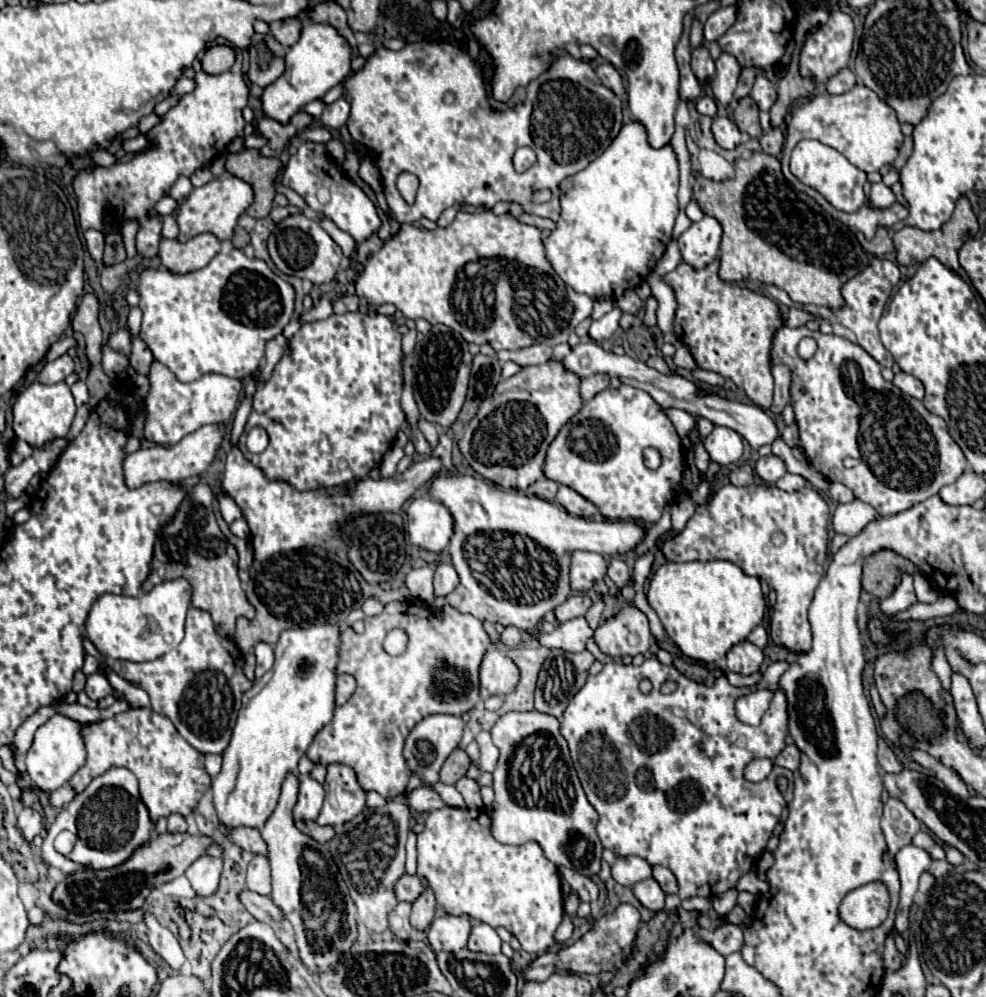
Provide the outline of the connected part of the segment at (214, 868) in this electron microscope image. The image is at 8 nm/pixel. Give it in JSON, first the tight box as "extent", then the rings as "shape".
{"extent":[185,856,223,896],"shape":[[[201,856],[199,860],[195,860],[187,868],[185,876],[191,882],[193,890],[197,892],[197,896],[211,896],[217,890],[219,876],[221,876],[221,868],[223,868],[221,858]]]}

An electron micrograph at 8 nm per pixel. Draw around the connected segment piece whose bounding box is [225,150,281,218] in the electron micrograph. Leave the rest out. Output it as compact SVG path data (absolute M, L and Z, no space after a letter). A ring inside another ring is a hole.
M241 150L235 154L225 154L225 170L241 180L245 180L255 194L253 204L245 210L245 214L253 218L265 218L271 210L275 188L273 182L277 172L281 170L281 162L277 158L263 158L257 150Z

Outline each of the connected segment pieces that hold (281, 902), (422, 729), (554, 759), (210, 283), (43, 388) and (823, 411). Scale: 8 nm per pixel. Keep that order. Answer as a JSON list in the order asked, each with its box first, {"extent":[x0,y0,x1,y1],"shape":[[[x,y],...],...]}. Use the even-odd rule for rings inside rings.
[{"extent":[263,772,357,972],"shape":[[[289,772],[277,802],[275,812],[263,826],[263,840],[269,846],[269,862],[271,862],[271,878],[273,892],[271,900],[285,912],[289,922],[295,928],[299,958],[313,972],[331,968],[341,954],[351,948],[357,940],[357,924],[355,924],[355,904],[349,898],[347,884],[343,882],[339,868],[335,866],[329,846],[319,846],[313,838],[297,830],[293,822],[293,806],[297,804],[297,774]]]},{"extent":[403,714,463,784],"shape":[[[431,714],[417,722],[417,726],[409,732],[403,748],[403,756],[409,764],[409,768],[427,784],[435,784],[439,780],[441,764],[447,760],[447,756],[457,748],[461,736],[463,736],[463,720],[461,716],[449,716],[449,714]]]},{"extent":[489,710,603,876],"shape":[[[531,710],[507,712],[491,728],[493,744],[499,748],[499,760],[493,772],[495,800],[489,806],[491,834],[497,842],[511,846],[537,842],[545,858],[555,866],[567,866],[593,876],[599,872],[603,850],[595,834],[599,816],[581,788],[559,726],[557,718]]]},{"extent":[137,248,295,382],"shape":[[[237,248],[229,254],[219,252],[205,268],[187,274],[145,268],[137,278],[137,292],[143,312],[139,336],[179,382],[193,382],[207,372],[239,380],[255,374],[267,342],[281,334],[295,314],[295,288],[273,274],[263,260],[247,258]],[[245,272],[255,272],[255,280],[247,280]]]},{"extent":[13,382,75,440],"shape":[[[33,382],[31,386],[27,386],[17,402],[13,404],[13,430],[17,434],[17,438],[21,440],[53,440],[55,436],[65,436],[71,428],[71,422],[75,418],[75,400],[71,394],[71,388],[65,382],[57,382],[57,384],[41,384],[41,382]]]},{"extent":[771,326,967,518],"shape":[[[781,326],[773,340],[771,362],[783,364],[793,372],[791,406],[795,410],[795,420],[799,426],[799,444],[805,452],[807,460],[819,472],[823,472],[827,476],[827,480],[841,482],[849,490],[853,490],[853,496],[857,500],[871,504],[883,518],[889,518],[893,514],[913,508],[915,504],[937,494],[945,484],[955,482],[965,472],[967,460],[965,460],[961,448],[949,436],[945,422],[939,416],[931,414],[923,406],[923,402],[903,394],[891,382],[885,382],[881,376],[879,362],[875,358],[869,358],[869,354],[865,350],[861,350],[861,346],[857,346],[841,336],[835,336],[835,334],[813,332],[807,326],[799,326],[799,328]],[[801,336],[815,338],[815,342],[819,346],[815,356],[811,360],[807,360],[807,366],[797,356],[797,344],[799,344]],[[803,386],[807,386],[807,394],[801,392]],[[845,456],[857,458],[859,468],[845,468],[843,466]]]}]

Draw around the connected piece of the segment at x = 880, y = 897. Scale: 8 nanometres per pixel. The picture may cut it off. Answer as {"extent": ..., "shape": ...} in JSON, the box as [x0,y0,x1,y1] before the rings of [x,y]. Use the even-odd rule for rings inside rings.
{"extent":[839,882,889,930],"shape":[[[883,882],[865,884],[853,892],[849,892],[839,908],[841,920],[857,930],[877,928],[889,912],[889,890]]]}

